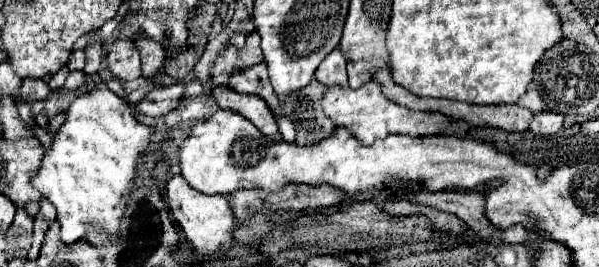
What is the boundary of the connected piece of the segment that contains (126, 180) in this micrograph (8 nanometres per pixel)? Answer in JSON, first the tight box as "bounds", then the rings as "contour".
{"bounds":[33,83,155,247],"contour":[[[99,83],[95,91],[75,99],[67,111],[67,121],[53,137],[43,165],[33,177],[33,185],[57,207],[63,243],[87,241],[95,247],[117,245],[135,171],[153,133],[155,129],[139,123],[131,105],[117,97],[105,83]]]}

